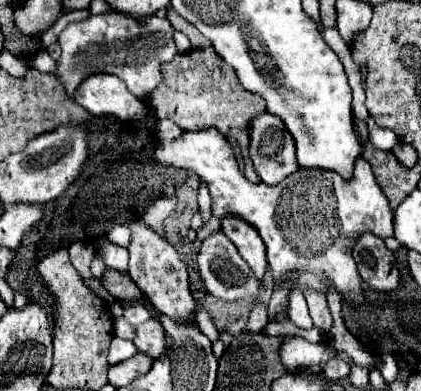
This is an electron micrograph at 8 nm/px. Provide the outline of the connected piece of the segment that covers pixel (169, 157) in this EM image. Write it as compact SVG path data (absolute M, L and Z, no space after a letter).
M210 128L184 132L176 140L160 140L154 150L154 162L160 166L196 172L210 188L212 216L222 218L226 214L236 214L256 226L268 248L268 264L272 268L274 282L286 272L296 272L298 280L272 294L268 304L270 322L282 322L288 318L288 294L294 286L324 290L324 286L330 284L344 294L346 302L364 302L360 292L362 278L352 258L352 244L364 232L378 238L394 236L392 208L364 158L356 160L352 180L344 180L342 176L336 176L336 172L324 172L322 168L300 168L278 186L268 186L264 182L252 184L238 170L238 162L228 140L216 128Z

